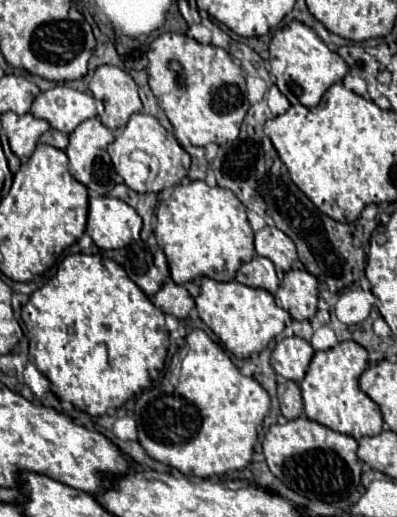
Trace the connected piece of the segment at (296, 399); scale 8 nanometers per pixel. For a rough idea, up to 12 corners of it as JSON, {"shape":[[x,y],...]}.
{"shape":[[296,382],[278,386],[286,420],[302,416],[302,394]]}

